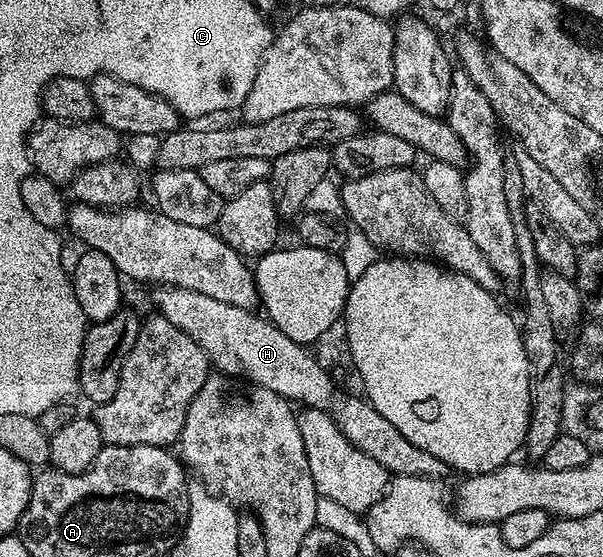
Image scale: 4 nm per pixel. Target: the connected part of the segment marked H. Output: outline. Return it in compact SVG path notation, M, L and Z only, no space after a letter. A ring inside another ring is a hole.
M160 286L153 292L156 292L152 296L156 303L155 311L178 326L182 334L194 338L215 369L217 367L226 374L242 372L257 388L270 390L291 403L302 402L303 407L329 413L347 440L374 458L391 475L439 480L449 475L450 469L440 458L419 449L398 434L398 430L378 414L367 399L338 389L322 362L303 345L288 338L270 319L263 315L255 316L257 313L251 308L230 306L194 290Z

